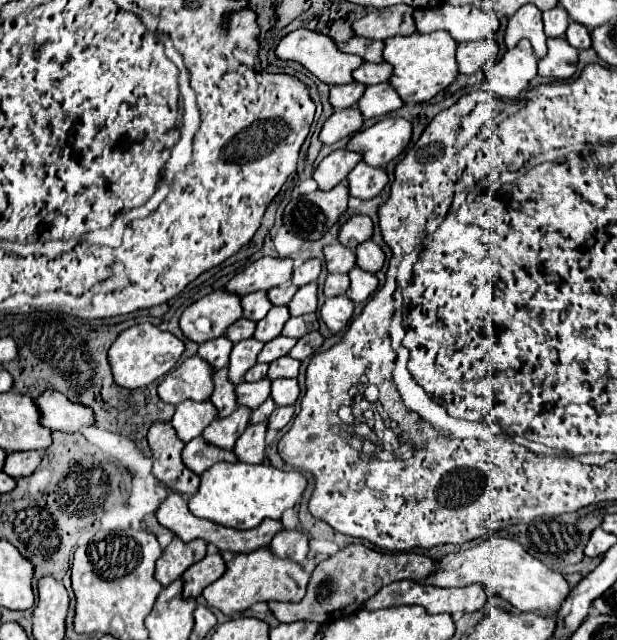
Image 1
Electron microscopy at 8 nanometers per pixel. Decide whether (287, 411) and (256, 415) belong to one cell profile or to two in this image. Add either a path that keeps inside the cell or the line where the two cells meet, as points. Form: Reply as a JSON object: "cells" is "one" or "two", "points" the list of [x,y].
{"cells":"two","points":[[266,422],[269,419],[269,416],[271,416],[271,414],[273,413],[273,410],[275,410],[276,406]]}

